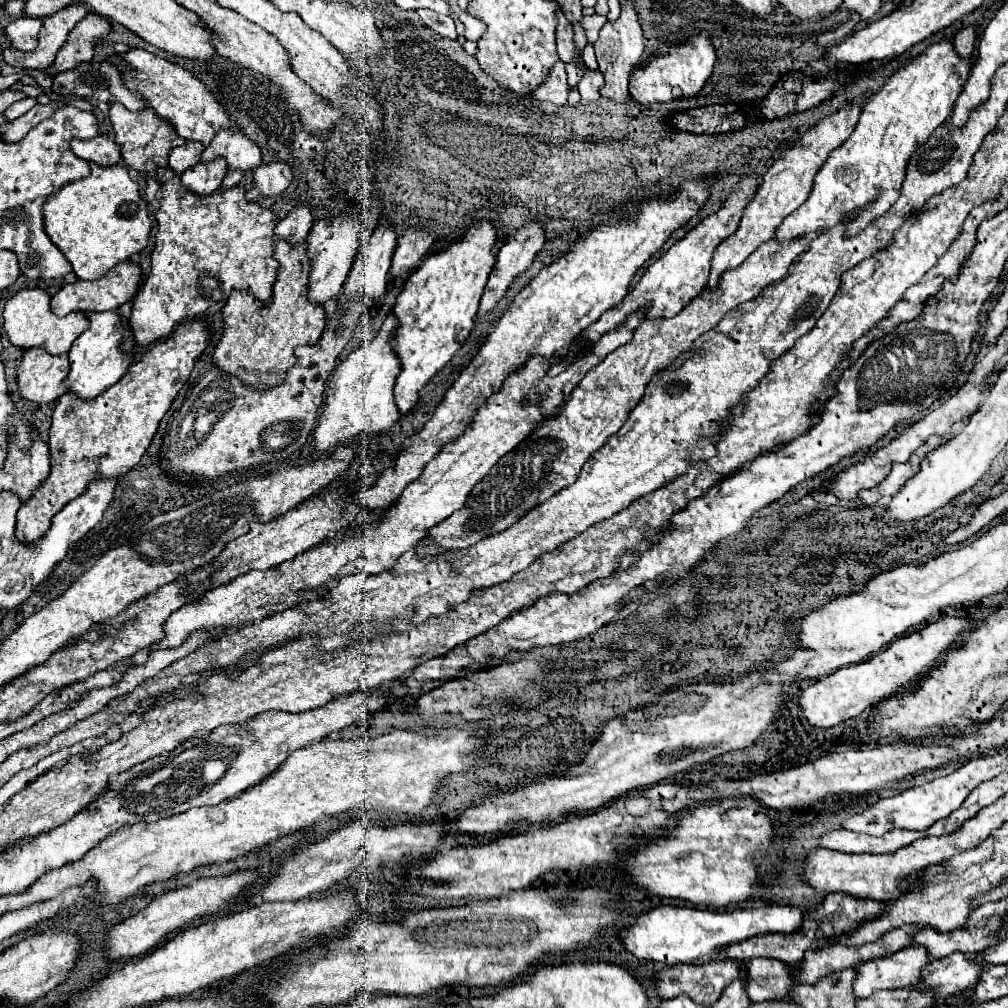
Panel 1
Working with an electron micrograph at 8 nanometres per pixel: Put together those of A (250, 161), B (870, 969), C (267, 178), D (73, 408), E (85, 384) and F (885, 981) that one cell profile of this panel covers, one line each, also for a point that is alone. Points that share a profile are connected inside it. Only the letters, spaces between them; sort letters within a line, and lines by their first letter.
A
B F
C
D
E

